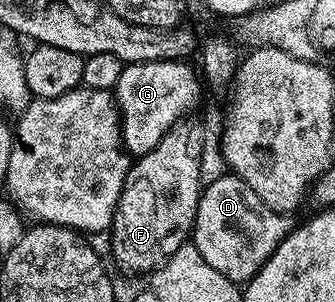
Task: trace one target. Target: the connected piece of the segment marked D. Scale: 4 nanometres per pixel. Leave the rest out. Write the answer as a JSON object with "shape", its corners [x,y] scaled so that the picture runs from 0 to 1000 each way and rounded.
{"shape":[[[672,573],[606,616],[567,781],[603,858],[707,944],[737,940],[884,748],[869,709],[806,692],[734,599]]]}

